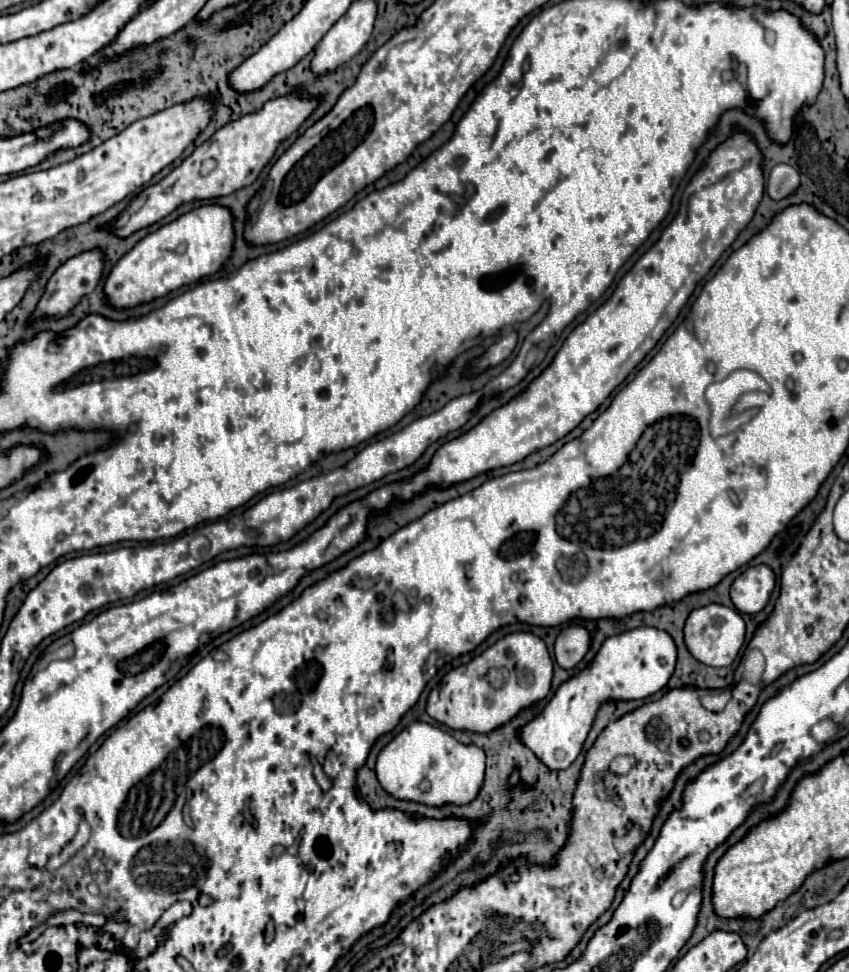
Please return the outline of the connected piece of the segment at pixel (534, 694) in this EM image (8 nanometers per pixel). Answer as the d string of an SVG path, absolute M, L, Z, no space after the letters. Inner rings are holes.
M513 632L503 636L501 640L497 640L493 646L489 646L485 652L481 652L479 656L475 656L469 664L463 664L451 672L447 672L439 684L431 690L429 698L427 698L427 714L431 718L435 718L437 722L455 728L455 730L473 730L473 732L491 732L493 728L505 724L507 720L511 720L521 708L527 708L529 704L541 700L547 696L549 688L551 688L551 678L553 678L553 662L549 656L549 650L545 646L545 642L535 636L533 632ZM501 668L501 680L499 686L491 684L489 680L489 672L491 670L499 670Z

